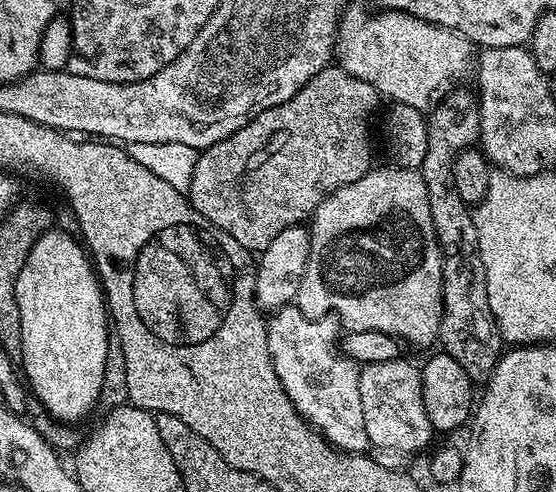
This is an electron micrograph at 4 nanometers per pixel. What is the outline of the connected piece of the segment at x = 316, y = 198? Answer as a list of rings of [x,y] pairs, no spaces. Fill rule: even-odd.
[[[336,65],[325,67],[318,75],[311,77],[311,81],[307,81],[307,85],[303,85],[303,89],[299,89],[299,93],[295,93],[295,97],[291,97],[291,101],[283,101],[283,105],[275,105],[263,113],[254,115],[247,125],[243,125],[238,131],[231,133],[231,137],[204,148],[197,155],[194,175],[191,177],[187,192],[190,205],[200,215],[207,217],[207,221],[211,221],[211,225],[215,225],[219,229],[223,229],[223,233],[235,237],[235,241],[239,241],[239,245],[243,245],[249,252],[260,253],[264,251],[267,245],[271,245],[271,241],[275,241],[275,237],[279,237],[279,233],[283,233],[283,229],[304,224],[332,191],[337,191],[340,187],[346,187],[359,181],[359,177],[363,177],[371,170],[374,163],[373,151],[369,148],[369,118],[372,117],[377,102],[379,102],[377,90],[371,85],[367,85],[367,81],[359,81],[359,77],[347,73],[342,67]]]

